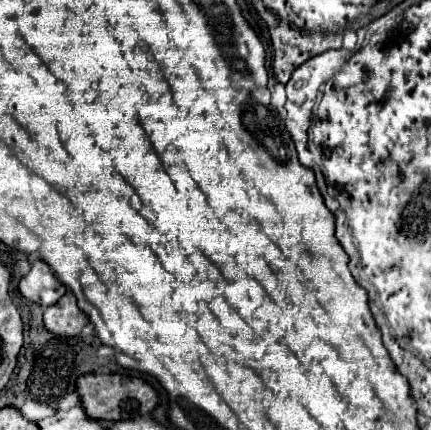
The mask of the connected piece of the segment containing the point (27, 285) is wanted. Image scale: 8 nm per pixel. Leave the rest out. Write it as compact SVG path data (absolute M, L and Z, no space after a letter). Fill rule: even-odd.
M42 260L32 264L32 270L20 280L18 290L26 300L36 302L42 308L56 304L62 294L66 294L66 288L54 280L54 274L50 274L50 268Z

